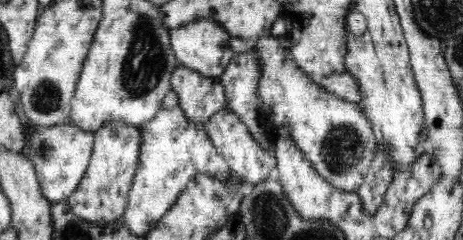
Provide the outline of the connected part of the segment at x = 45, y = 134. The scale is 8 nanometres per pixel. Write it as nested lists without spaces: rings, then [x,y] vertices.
[[[68,121],[53,126],[39,125],[26,138],[22,153],[33,163],[43,196],[51,203],[67,201],[88,167],[94,133],[85,132]]]

